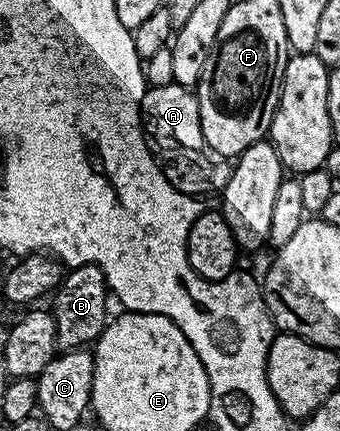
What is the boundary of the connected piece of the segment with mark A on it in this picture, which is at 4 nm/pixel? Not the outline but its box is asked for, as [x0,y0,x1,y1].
[142,83,231,198]

